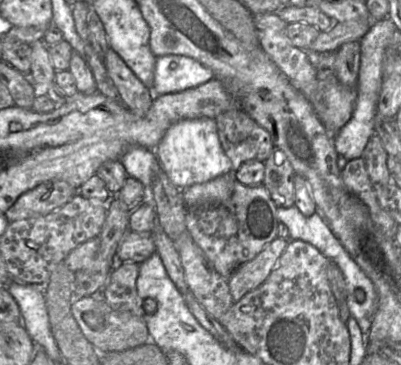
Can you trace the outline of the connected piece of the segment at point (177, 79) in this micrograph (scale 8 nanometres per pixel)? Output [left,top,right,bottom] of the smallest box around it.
[152,55,215,95]

